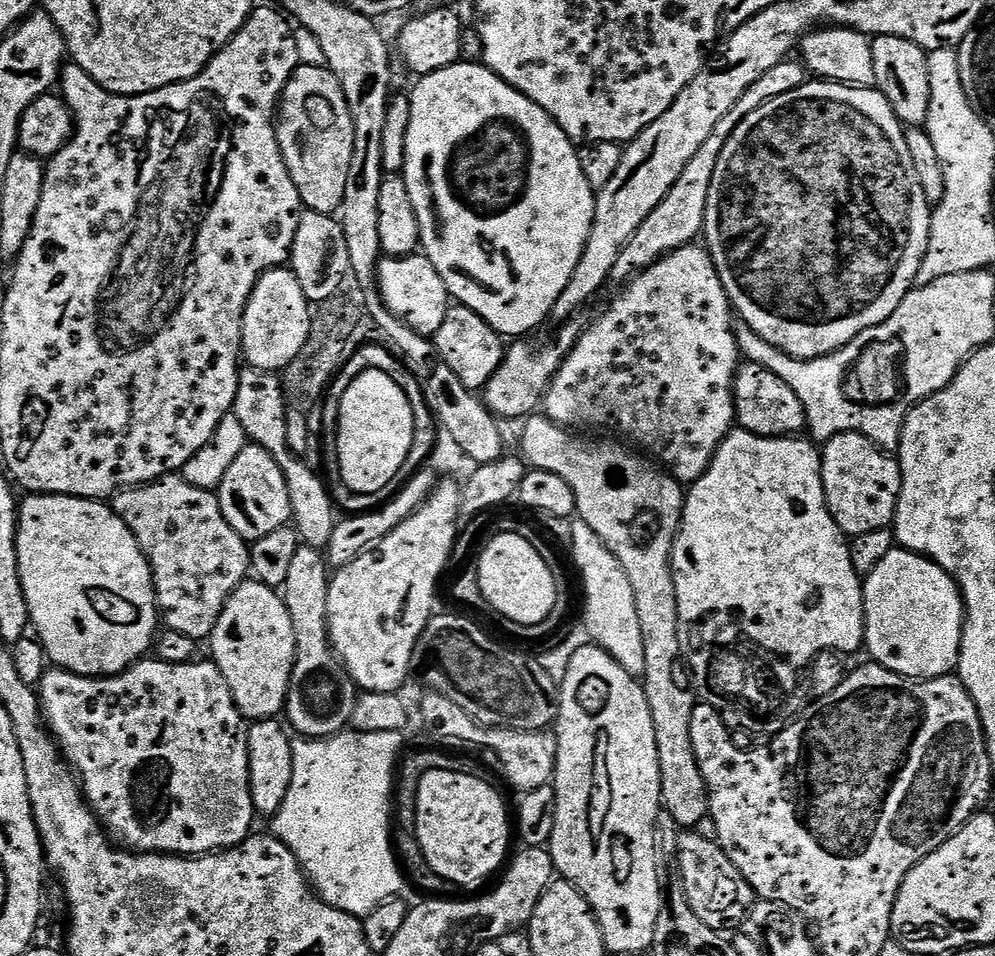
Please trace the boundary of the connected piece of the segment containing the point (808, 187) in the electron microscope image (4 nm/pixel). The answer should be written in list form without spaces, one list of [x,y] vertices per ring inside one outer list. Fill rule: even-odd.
[[[806,82],[798,90],[790,90],[790,94],[782,94],[758,106],[758,110],[754,110],[754,114],[743,120],[734,134],[730,134],[726,146],[722,146],[718,166],[714,166],[710,194],[706,198],[702,240],[718,270],[718,278],[722,278],[722,286],[735,315],[739,319],[741,316],[744,319],[741,321],[752,328],[754,334],[766,338],[770,346],[778,346],[778,350],[799,360],[828,356],[849,344],[858,334],[886,322],[886,318],[898,310],[902,298],[912,291],[930,238],[933,209],[926,202],[926,194],[922,194],[922,182],[918,182],[910,150],[906,150],[905,131],[905,125],[894,114],[890,102],[876,88]]]

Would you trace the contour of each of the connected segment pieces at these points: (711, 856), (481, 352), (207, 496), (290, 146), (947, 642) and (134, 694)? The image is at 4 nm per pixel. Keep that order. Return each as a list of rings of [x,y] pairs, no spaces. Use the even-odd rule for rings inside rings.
[[[696,830],[681,831],[680,841],[676,844],[676,860],[680,863],[678,874],[684,883],[690,910],[694,910],[698,919],[714,930],[724,930],[727,924],[739,925],[752,905],[757,903],[756,891],[752,889],[750,882],[746,882],[746,878],[742,878],[738,866],[730,862],[715,839],[708,837],[707,840],[698,833]]]
[[[461,304],[449,307],[446,318],[442,320],[442,326],[438,326],[434,337],[435,355],[446,366],[450,366],[450,370],[454,370],[458,378],[462,378],[462,386],[466,386],[474,393],[486,388],[491,376],[502,366],[505,351],[505,337],[482,318],[478,318],[474,310]]]
[[[173,474],[163,476],[160,480],[152,480],[148,484],[139,484],[137,488],[125,488],[123,492],[118,492],[115,496],[111,497],[110,507],[113,512],[119,514],[122,518],[122,522],[126,522],[126,526],[130,526],[130,530],[140,544],[140,549],[144,551],[144,556],[148,559],[148,564],[152,567],[152,577],[156,581],[156,600],[162,611],[163,623],[167,625],[171,631],[177,632],[178,634],[186,634],[190,638],[197,640],[197,642],[207,641],[212,635],[214,626],[218,622],[218,618],[222,614],[222,610],[226,606],[230,594],[249,575],[252,562],[249,541],[240,537],[230,526],[230,522],[226,522],[226,518],[222,514],[219,495],[217,495],[215,491],[194,486],[184,480],[183,475]]]
[[[301,63],[284,87],[284,95],[278,105],[276,137],[286,170],[300,195],[301,205],[309,212],[330,216],[339,213],[346,194],[346,182],[350,178],[350,162],[354,158],[354,118],[336,75],[327,66],[317,64]]]
[[[899,546],[890,550],[863,581],[864,643],[871,659],[911,680],[929,680],[957,671],[964,629],[964,600],[956,579],[942,566]]]
[[[155,658],[139,660],[117,676],[79,676],[64,668],[49,667],[40,679],[38,695],[48,731],[56,738],[64,759],[82,785],[84,799],[96,814],[96,819],[121,845],[138,852],[163,852],[173,856],[206,856],[241,844],[253,831],[252,787],[248,784],[248,729],[246,717],[238,710],[226,678],[215,662],[171,664]]]

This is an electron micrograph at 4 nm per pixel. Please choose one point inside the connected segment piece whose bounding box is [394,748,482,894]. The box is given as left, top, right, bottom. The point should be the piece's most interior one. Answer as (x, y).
(411, 771)

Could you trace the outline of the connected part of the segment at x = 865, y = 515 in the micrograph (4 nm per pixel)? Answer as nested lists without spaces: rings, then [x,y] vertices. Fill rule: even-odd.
[[[843,432],[838,434],[834,438],[823,441],[822,451],[820,453],[820,465],[822,466],[822,486],[824,487],[824,493],[826,494],[826,502],[828,503],[828,509],[830,514],[834,518],[834,522],[839,528],[844,531],[845,536],[851,538],[858,534],[866,534],[869,530],[882,530],[889,527],[896,519],[896,503],[900,497],[900,462],[899,459],[893,458],[889,453],[885,452],[882,448],[877,448],[876,443],[870,438],[866,438],[862,434],[857,432]]]

